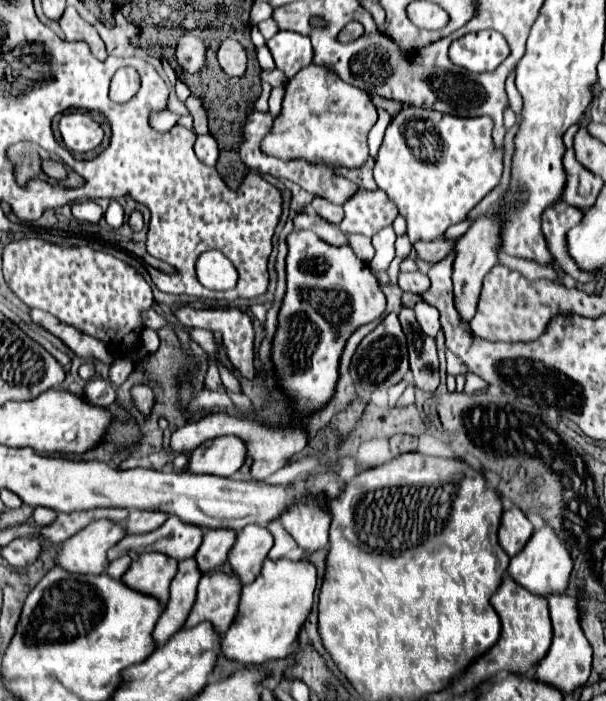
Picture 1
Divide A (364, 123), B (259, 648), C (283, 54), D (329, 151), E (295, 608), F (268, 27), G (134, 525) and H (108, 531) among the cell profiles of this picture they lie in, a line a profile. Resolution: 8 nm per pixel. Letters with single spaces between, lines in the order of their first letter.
A D
B E
C
F
G
H

